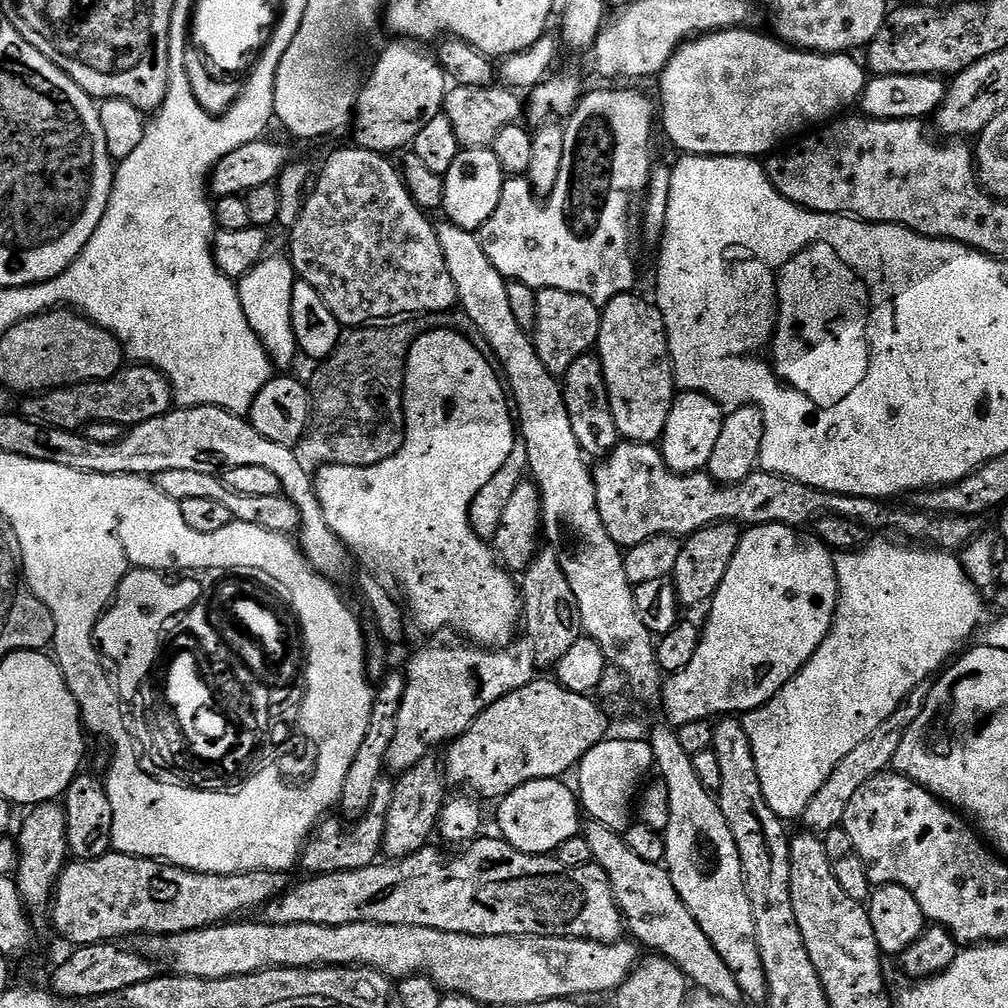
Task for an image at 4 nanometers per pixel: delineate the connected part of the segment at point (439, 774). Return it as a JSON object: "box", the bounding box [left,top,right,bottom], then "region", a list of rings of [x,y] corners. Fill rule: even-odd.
{"box":[383,758,446,862],"region":[[[433,758],[419,760],[408,772],[395,781],[390,798],[390,810],[384,819],[383,855],[395,862],[414,855],[418,850],[429,847],[428,840],[437,831],[440,823],[440,809],[446,799],[446,772]],[[388,855],[388,856],[387,856]]]}

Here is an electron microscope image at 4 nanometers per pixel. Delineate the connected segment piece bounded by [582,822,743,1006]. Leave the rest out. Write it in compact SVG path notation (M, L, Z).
M595 822L589 823L589 825L589 828L587 825L583 829L582 834L590 842L593 861L599 864L601 870L610 878L616 905L620 907L620 913L624 916L624 923L630 936L632 932L633 937L631 936L631 939L637 945L643 946L645 944L646 947L652 948L648 950L655 950L665 960L670 960L673 964L678 965L699 991L714 994L715 997L725 1001L729 1006L736 1005L736 1002L741 1003L743 996L738 989L738 982L734 978L734 974L727 969L726 962L722 961L721 955L715 950L713 943L703 933L698 922L694 921L694 916L690 914L690 910L687 910L682 898L679 898L667 867L642 862L642 858L638 858L638 854L634 854L634 850L630 850L630 846L626 846L621 833Z

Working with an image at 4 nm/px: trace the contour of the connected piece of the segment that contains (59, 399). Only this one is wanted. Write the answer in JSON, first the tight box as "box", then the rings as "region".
{"box":[22,366,174,432],"region":[[[125,366],[118,374],[88,384],[57,388],[47,394],[32,394],[22,408],[30,420],[43,422],[50,428],[65,428],[71,432],[87,429],[88,425],[105,420],[125,426],[135,426],[150,418],[158,418],[173,407],[174,397],[168,379],[157,368]]]}

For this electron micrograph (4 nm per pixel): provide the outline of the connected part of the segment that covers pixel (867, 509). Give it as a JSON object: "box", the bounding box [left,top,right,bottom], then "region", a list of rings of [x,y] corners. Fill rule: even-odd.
{"box":[594,442,981,554],"region":[[[621,442],[617,444],[616,448],[612,451],[611,456],[607,457],[603,462],[597,463],[594,468],[594,479],[596,481],[596,497],[598,498],[598,514],[602,514],[602,522],[606,526],[606,530],[610,534],[610,538],[614,538],[614,542],[619,544],[621,549],[627,550],[638,546],[642,542],[646,542],[650,538],[655,536],[675,536],[677,538],[687,538],[692,535],[693,532],[702,530],[703,528],[709,528],[712,524],[722,524],[725,522],[735,522],[740,526],[755,526],[758,524],[785,524],[788,528],[795,528],[797,530],[803,529],[803,524],[811,525],[813,521],[821,516],[837,516],[843,520],[849,520],[851,524],[855,524],[865,530],[871,530],[871,528],[889,528],[892,532],[897,532],[897,537],[903,538],[905,541],[911,542],[916,546],[927,546],[929,548],[935,548],[941,552],[951,552],[953,554],[959,553],[963,548],[967,546],[970,541],[981,531],[979,519],[971,516],[937,516],[931,512],[921,512],[919,510],[907,510],[903,512],[900,508],[887,508],[885,501],[880,498],[873,498],[870,496],[843,496],[840,492],[823,492],[817,488],[811,488],[805,484],[799,484],[796,480],[788,480],[785,476],[775,476],[769,472],[763,470],[757,470],[752,472],[743,480],[737,484],[731,486],[725,486],[723,484],[716,483],[711,476],[708,475],[707,471],[703,472],[691,472],[685,476],[677,476],[676,473],[669,470],[664,461],[664,456],[660,453],[659,447],[656,444],[634,444],[631,442]]]}

